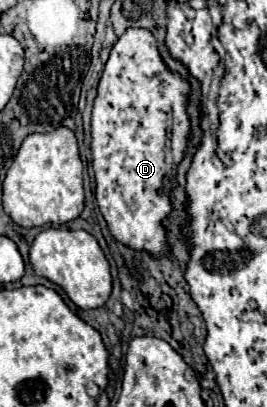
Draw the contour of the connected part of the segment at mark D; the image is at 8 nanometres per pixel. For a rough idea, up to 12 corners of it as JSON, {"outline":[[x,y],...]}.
{"outline":[[151,32],[111,50],[92,108],[99,210],[131,248],[161,220],[189,86]]}

